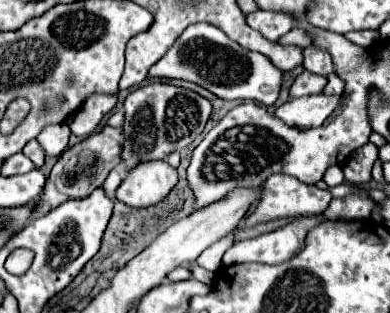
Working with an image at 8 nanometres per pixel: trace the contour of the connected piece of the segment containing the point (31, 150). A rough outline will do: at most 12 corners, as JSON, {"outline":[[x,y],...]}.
{"outline":[[36,139],[22,149],[36,167],[44,165],[44,149]]}

